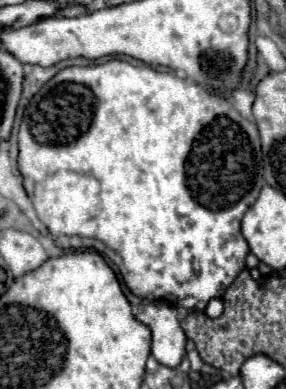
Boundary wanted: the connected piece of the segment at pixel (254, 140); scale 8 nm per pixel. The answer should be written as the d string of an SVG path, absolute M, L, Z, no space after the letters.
M110 60L96 66L64 68L52 80L48 80L26 106L18 134L18 146L18 170L24 178L24 188L34 204L38 218L46 224L50 234L98 238L100 242L104 242L122 258L122 278L132 294L140 298L164 298L186 310L204 312L208 302L212 298L222 298L232 280L236 280L236 276L246 268L246 256L250 250L240 232L240 222L244 212L256 202L256 196L264 186L260 138L254 122L240 116L240 112L226 98L200 88L200 84L182 80L170 72L158 72L150 66L134 66L124 60Z

